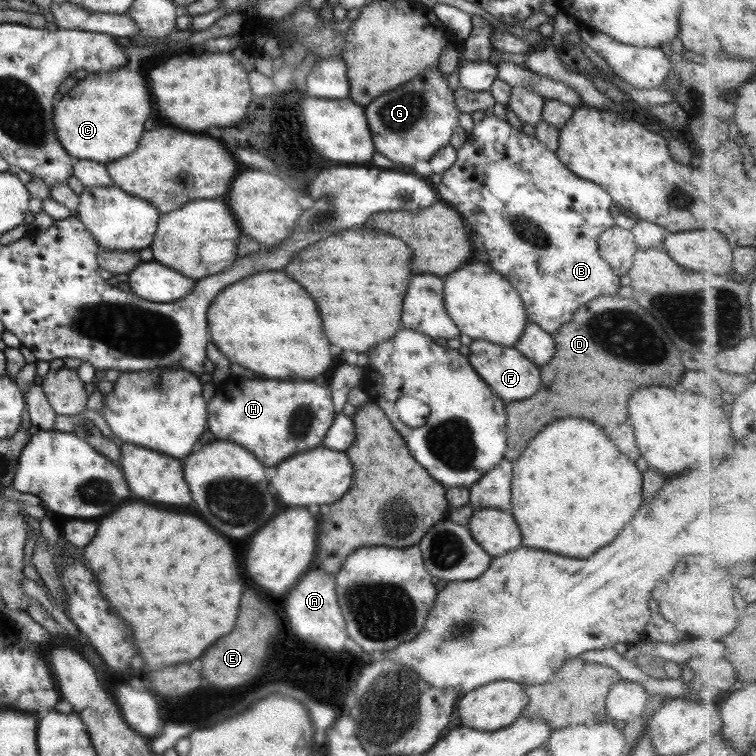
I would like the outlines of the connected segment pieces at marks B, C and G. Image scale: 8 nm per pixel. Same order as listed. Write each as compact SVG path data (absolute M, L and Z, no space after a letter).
M481 116L475 117L473 128L470 134L467 134L466 141L456 149L455 162L441 173L439 182L433 186L439 199L445 204L449 204L451 208L457 211L470 231L474 231L483 243L484 250L487 253L487 265L498 272L500 276L515 288L517 295L521 298L524 308L526 321L543 329L547 334L557 332L563 324L569 323L575 310L584 306L589 300L593 300L599 296L613 296L619 290L619 278L612 271L611 266L605 262L598 253L597 237L608 228L614 225L614 218L609 213L611 206L611 195L604 191L598 184L592 183L590 180L580 179L570 170L565 168L562 162L551 152L535 135L527 135L523 131L512 127L507 121L497 118L497 116Z
M126 64L111 69L109 72L87 73L84 77L76 86L69 89L63 98L55 101L52 123L59 144L70 157L105 165L131 154L137 148L137 142L143 132L143 124L151 112L151 102L149 102L149 94L147 94L143 78L134 70L129 69Z
M430 68L406 84L382 92L366 104L364 115L377 158L412 166L415 160L428 161L438 148L449 144L452 130L458 125L452 93L445 76Z

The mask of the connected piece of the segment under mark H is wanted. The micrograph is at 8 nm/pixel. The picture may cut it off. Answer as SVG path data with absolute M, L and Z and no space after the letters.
M239 380L235 384L216 385L217 392L206 403L206 427L215 440L229 441L247 448L263 466L275 466L287 456L322 444L334 419L330 390L315 382L281 382L281 380Z

